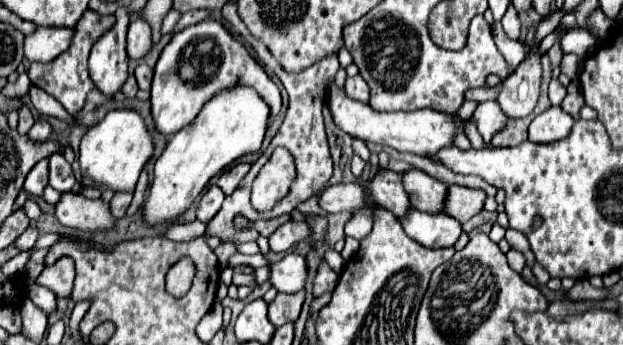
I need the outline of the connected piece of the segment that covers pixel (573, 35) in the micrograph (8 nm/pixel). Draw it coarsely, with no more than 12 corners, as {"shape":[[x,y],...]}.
{"shape":[[583,28],[569,30],[561,38],[563,52],[585,58],[597,40]]}

